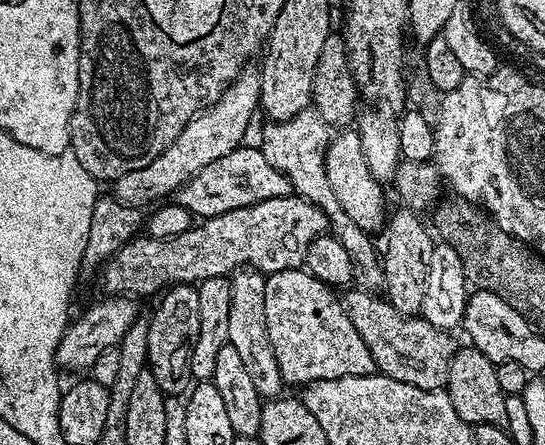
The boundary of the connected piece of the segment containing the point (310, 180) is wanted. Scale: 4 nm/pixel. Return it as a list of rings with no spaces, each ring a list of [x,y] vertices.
[[[313,108],[292,116],[292,120],[267,121],[265,125],[266,127],[262,130],[262,143],[260,143],[264,160],[268,160],[268,164],[272,164],[272,168],[284,172],[284,176],[290,181],[291,191],[297,197],[308,199],[312,204],[316,204],[316,208],[320,208],[324,212],[329,229],[338,237],[340,244],[344,244],[348,256],[352,256],[354,282],[363,290],[381,291],[383,276],[379,249],[374,248],[374,242],[370,239],[373,237],[368,231],[360,228],[360,224],[355,224],[349,218],[348,212],[344,212],[344,208],[340,208],[336,195],[332,193],[332,183],[328,181],[326,150],[330,147],[331,127],[326,125],[325,120]]]

